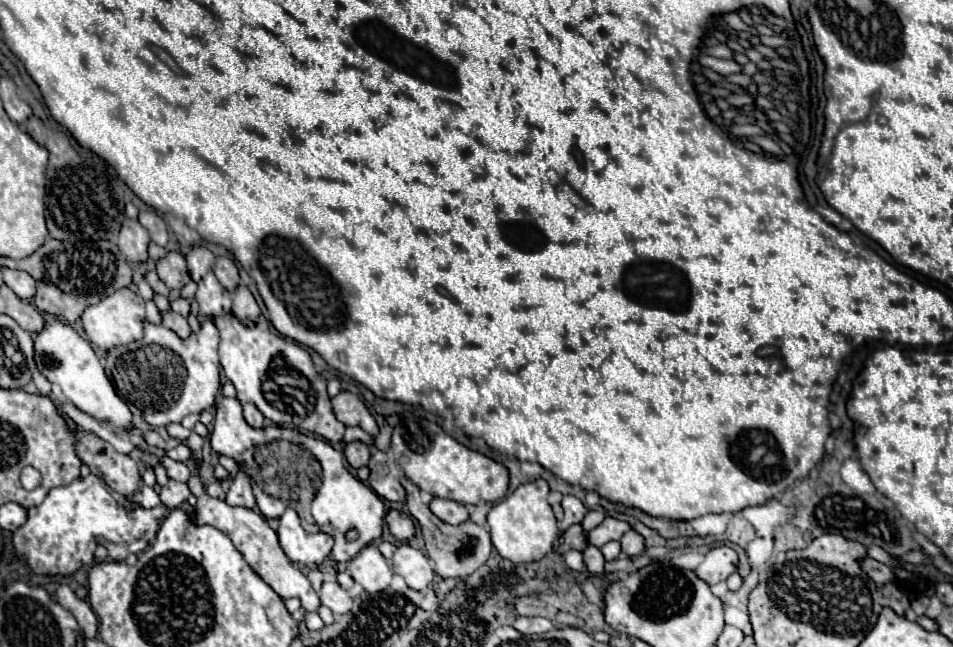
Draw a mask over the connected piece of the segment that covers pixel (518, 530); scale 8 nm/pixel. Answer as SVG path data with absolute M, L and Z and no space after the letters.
M537 479L519 485L511 495L507 495L503 501L491 507L487 515L487 525L491 531L491 541L501 557L513 563L529 563L545 557L553 549L559 531L551 505L547 503L547 495L549 495L547 481Z

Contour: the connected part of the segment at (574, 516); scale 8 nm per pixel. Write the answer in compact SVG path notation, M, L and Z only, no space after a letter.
M565 495L561 507L563 507L563 511L565 511L565 517L563 517L563 521L561 521L561 529L563 529L563 531L565 531L569 525L581 523L581 519L583 519L585 513L587 513L587 507L585 507L583 501L577 499L575 495Z

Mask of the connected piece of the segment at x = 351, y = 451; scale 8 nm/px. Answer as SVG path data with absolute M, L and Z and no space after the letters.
M353 441L353 443L347 443L347 447L345 447L345 457L347 457L347 461L349 461L351 467L359 469L359 467L363 467L363 465L369 463L369 459L371 459L371 449L369 449L369 445L365 445L365 443L361 443L361 441Z

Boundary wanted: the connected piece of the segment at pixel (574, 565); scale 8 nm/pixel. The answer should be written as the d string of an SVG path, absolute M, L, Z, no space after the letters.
M570 550L564 556L563 559L566 565L571 569L579 572L586 572L587 568L583 561L583 555L577 550Z

